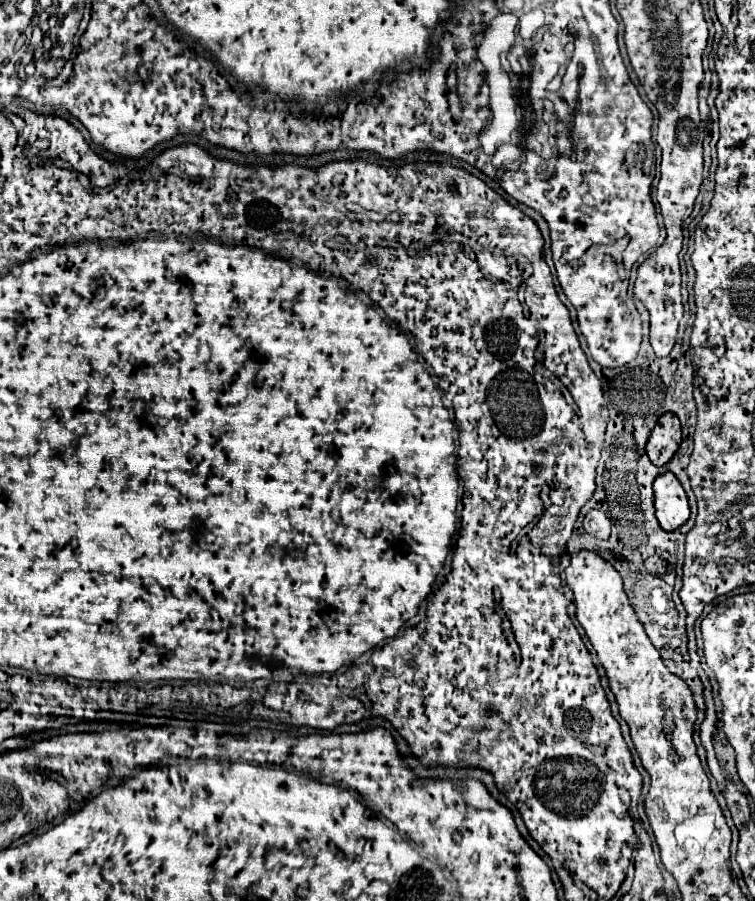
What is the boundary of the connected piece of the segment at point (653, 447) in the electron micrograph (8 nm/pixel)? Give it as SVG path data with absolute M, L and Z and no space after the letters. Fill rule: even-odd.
M666 412L654 426L646 444L646 452L656 466L664 466L680 448L680 442L682 442L680 420L676 414Z

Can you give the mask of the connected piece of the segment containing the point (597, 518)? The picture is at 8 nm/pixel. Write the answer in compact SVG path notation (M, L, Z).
M588 510L584 516L584 530L596 538L606 540L610 536L610 518L602 510Z

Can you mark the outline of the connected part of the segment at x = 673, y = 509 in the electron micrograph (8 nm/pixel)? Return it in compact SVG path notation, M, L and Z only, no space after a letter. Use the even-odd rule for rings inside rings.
M664 472L654 480L656 518L664 530L676 530L690 518L688 496L680 480L672 472Z

